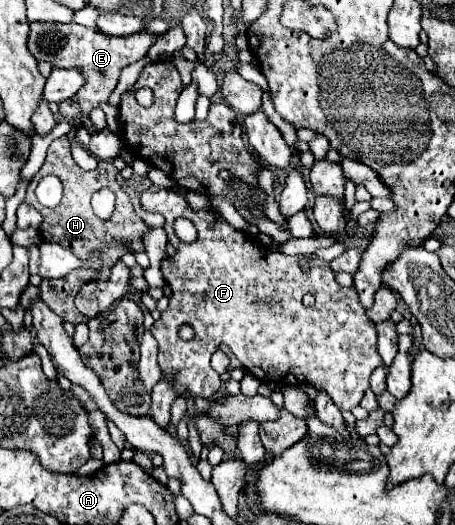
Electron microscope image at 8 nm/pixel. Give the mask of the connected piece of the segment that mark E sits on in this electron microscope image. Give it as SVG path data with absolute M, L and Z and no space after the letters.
M31 23L27 47L37 61L41 57L41 59L49 61L53 67L61 67L61 69L79 67L79 71L83 73L83 79L85 79L83 89L79 89L79 93L75 93L75 97L71 97L71 101L59 103L59 115L67 121L77 123L81 119L81 115L89 115L91 109L99 107L101 103L105 103L109 99L111 91L115 89L115 85L119 81L121 69L143 59L147 55L149 47L159 37L161 35L153 35L149 31L139 31L139 33L133 33L131 37L107 37L105 33L99 33L99 29L83 27L77 23L67 23L67 25L63 25L63 23Z

